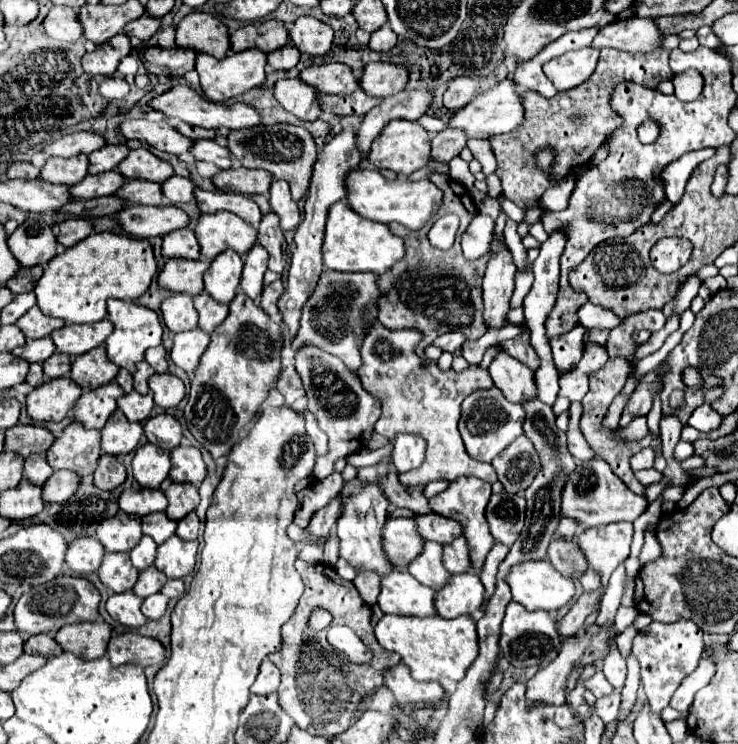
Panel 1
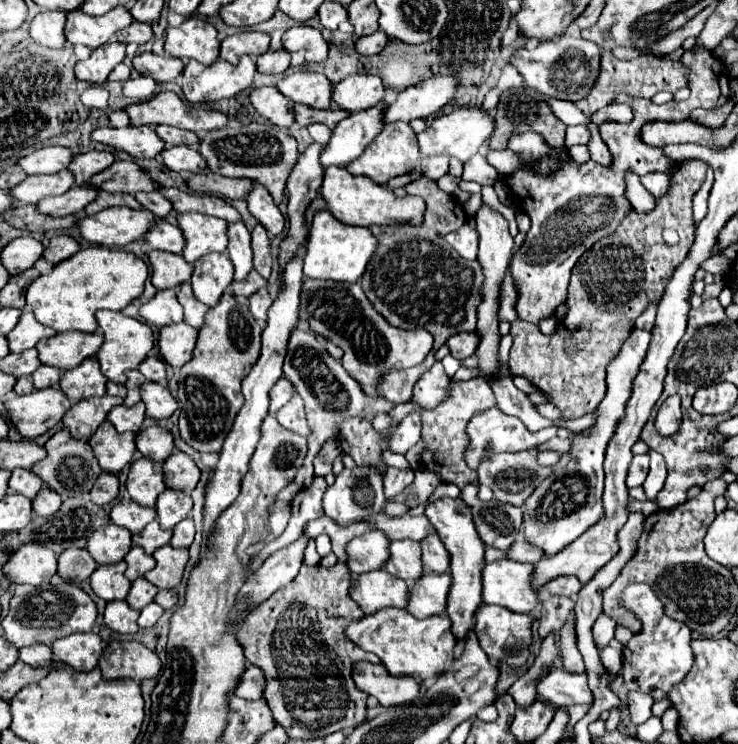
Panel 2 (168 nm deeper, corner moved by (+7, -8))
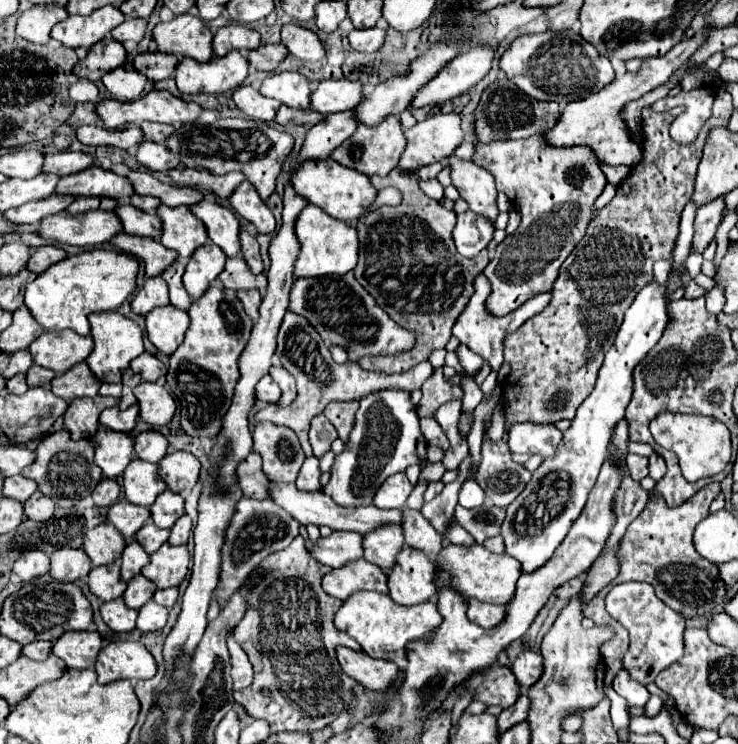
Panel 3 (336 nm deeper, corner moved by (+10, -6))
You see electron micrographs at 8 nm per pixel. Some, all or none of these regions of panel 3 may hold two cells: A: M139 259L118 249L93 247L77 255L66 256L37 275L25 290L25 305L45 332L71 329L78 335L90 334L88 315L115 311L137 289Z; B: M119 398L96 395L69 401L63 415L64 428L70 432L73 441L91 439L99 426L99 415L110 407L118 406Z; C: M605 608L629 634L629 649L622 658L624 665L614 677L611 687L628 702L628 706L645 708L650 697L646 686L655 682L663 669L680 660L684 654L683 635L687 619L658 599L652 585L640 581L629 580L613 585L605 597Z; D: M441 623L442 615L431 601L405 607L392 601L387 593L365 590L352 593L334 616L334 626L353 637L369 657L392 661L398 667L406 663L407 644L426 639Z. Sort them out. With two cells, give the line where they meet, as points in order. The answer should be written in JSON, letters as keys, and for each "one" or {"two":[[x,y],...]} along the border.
{"A":"one","B":"one","C":{"two":[[623,665],[634,679],[645,686]]},"D":"one"}

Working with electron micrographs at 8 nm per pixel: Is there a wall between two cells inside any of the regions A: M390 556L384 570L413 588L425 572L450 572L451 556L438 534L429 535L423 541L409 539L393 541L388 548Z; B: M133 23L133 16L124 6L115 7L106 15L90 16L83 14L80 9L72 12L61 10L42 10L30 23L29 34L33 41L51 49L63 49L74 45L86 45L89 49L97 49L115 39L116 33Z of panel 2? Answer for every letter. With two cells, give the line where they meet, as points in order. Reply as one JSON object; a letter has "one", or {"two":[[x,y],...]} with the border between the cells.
{"A":{"two":[[420,542],[421,562],[426,571]]},"B":{"two":[[66,12],[63,34],[67,45]]}}

